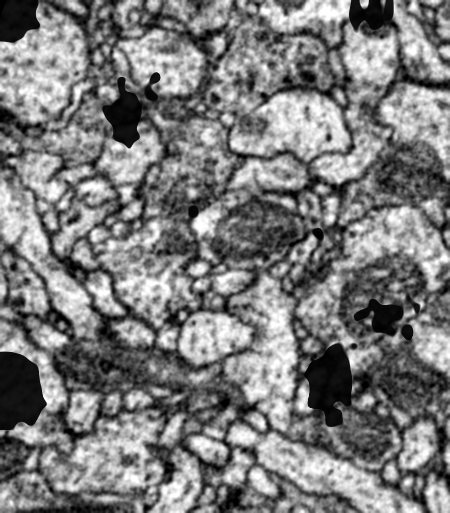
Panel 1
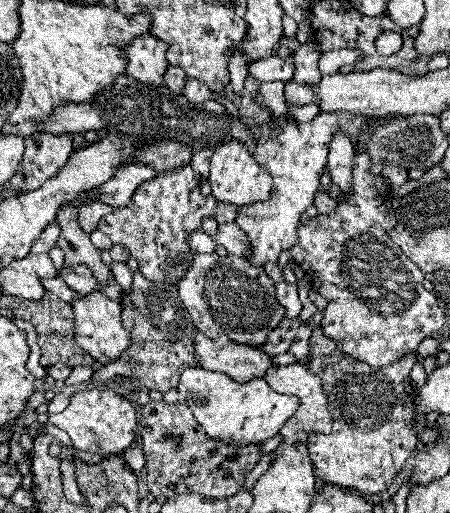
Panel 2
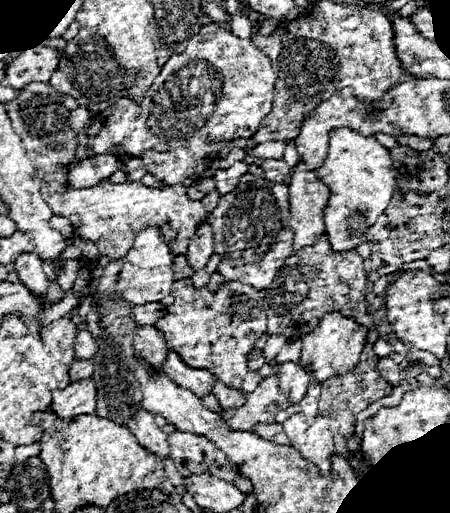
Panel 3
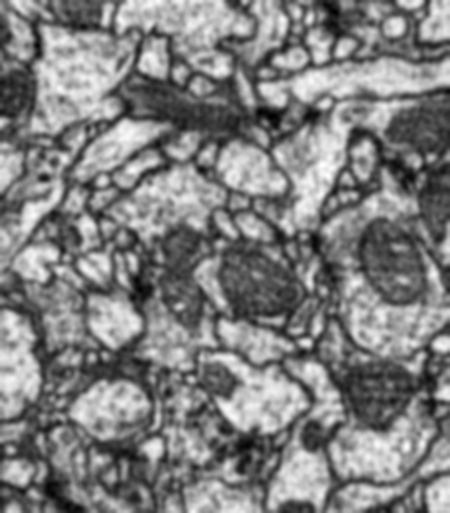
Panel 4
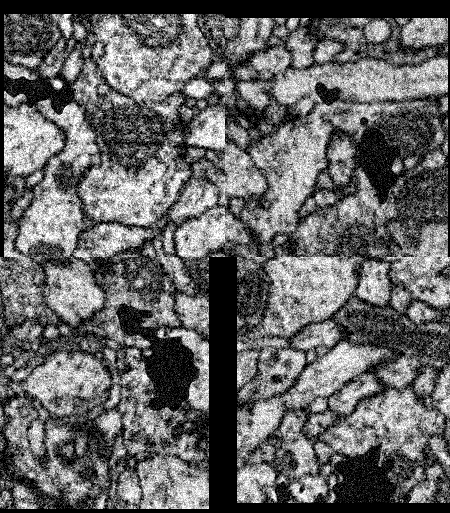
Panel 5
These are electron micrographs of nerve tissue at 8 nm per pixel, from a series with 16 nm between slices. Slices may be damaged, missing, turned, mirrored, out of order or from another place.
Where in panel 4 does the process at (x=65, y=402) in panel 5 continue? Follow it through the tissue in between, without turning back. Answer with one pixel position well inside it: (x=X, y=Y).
(x=114, y=409)

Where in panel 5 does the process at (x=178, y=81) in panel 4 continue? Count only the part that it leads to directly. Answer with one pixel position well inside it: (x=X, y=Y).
(x=399, y=300)

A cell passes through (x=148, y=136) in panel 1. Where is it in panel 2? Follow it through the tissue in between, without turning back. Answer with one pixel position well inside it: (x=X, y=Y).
(x=99, y=328)

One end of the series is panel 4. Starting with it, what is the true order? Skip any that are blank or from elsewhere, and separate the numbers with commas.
4, 5, 3, 1, 2

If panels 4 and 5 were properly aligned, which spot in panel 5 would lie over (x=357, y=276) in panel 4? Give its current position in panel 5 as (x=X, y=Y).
(x=114, y=18)

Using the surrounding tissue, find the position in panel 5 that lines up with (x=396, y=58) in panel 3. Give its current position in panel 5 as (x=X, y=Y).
(x=108, y=218)

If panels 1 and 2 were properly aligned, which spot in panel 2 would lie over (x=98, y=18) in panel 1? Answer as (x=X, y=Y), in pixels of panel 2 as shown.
(x=23, y=434)

